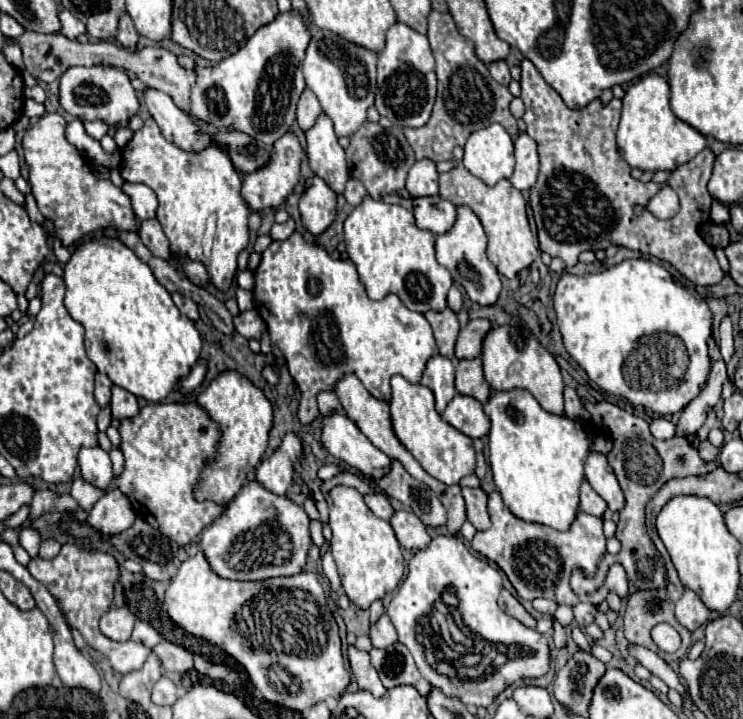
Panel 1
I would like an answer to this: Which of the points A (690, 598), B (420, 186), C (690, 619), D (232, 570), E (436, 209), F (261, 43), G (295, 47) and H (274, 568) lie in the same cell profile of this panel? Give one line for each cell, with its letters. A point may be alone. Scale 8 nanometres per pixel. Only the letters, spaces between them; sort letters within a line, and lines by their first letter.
A C
B
D H
E
F G

